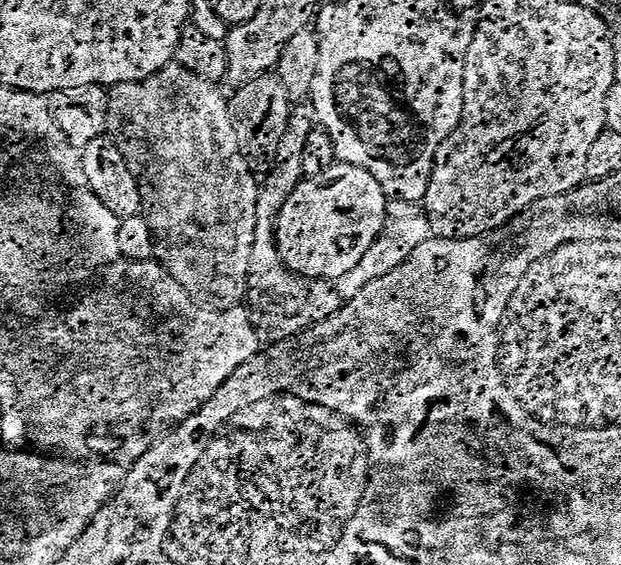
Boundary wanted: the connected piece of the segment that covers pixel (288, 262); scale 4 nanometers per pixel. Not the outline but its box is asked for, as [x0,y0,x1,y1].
[271,166,389,280]

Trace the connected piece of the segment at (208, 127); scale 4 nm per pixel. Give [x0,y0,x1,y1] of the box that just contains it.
[110,62,261,308]

